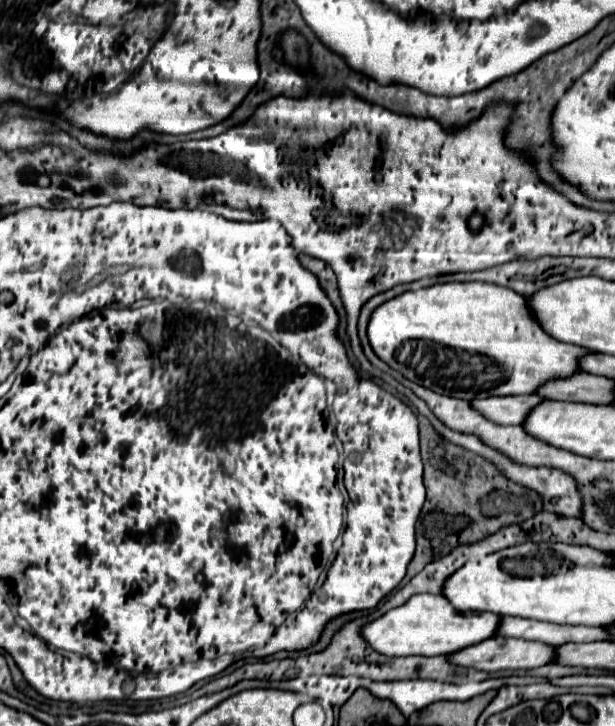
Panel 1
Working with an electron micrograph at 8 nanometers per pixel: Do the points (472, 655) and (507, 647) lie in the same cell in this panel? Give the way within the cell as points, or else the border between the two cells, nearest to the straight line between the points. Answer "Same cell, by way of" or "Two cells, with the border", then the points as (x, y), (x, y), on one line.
Same cell, by way of (490, 649)

